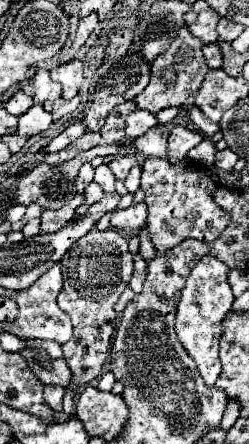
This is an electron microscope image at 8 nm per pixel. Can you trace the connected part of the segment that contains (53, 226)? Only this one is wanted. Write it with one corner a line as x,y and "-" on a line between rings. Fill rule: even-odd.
76,193
74,199
68,205
64,205
60,209
54,209
54,211
44,209
42,217
40,217
40,233
56,233
56,231
60,231
74,217
74,211
82,201
84,201
84,195

